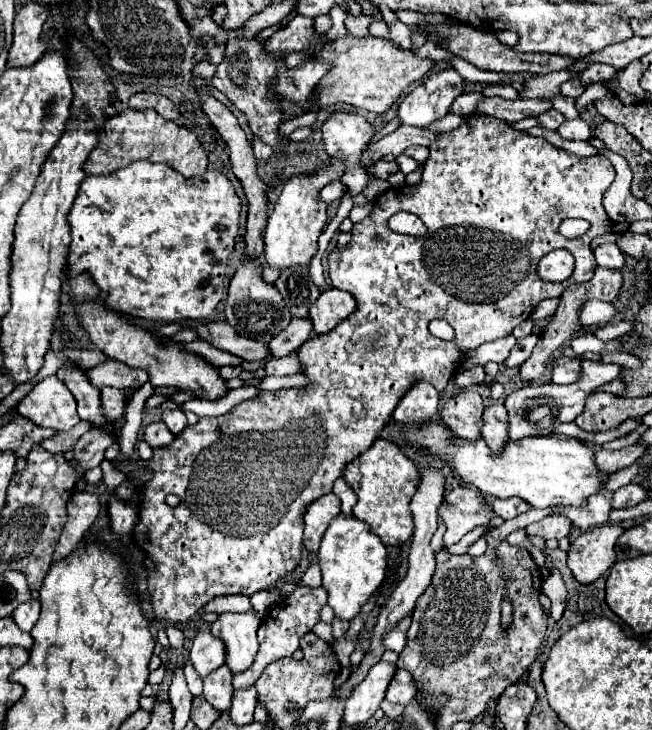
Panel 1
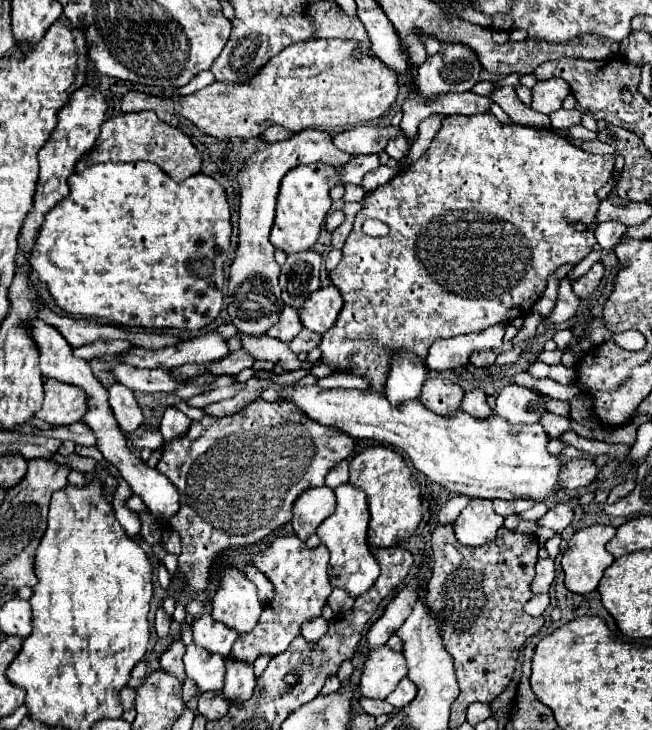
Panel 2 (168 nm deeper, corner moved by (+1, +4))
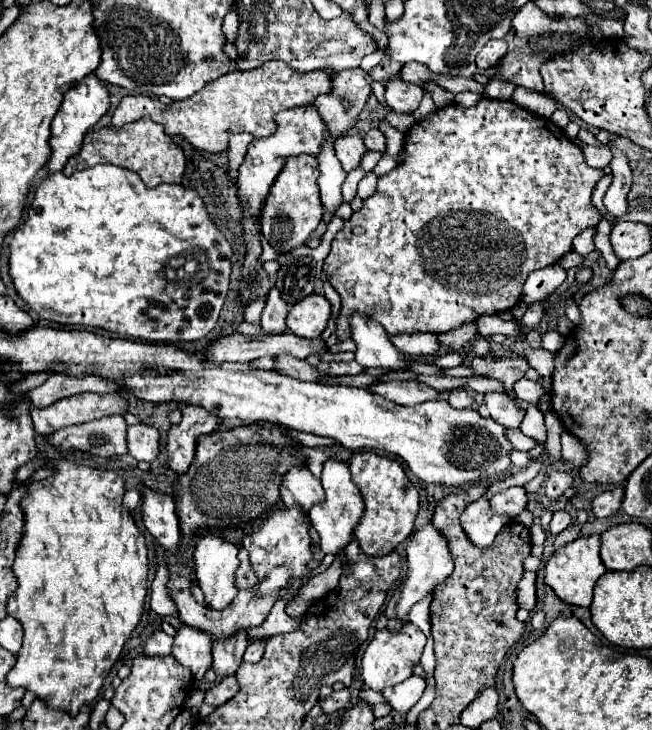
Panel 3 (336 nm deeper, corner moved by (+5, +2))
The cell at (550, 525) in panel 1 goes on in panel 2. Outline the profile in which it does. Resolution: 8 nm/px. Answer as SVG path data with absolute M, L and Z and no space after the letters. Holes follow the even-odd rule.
M557 505L557 507L551 507L551 509L537 521L537 525L549 527L549 529L561 533L565 527L571 525L571 519L573 519L573 509L569 509L569 507L565 507L565 505Z

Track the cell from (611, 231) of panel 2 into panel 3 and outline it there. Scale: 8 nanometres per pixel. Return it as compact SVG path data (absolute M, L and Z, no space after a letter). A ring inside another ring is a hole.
M609 147L613 153L613 159L609 163L611 171L613 171L613 183L609 185L607 193L605 193L605 207L611 215L625 215L627 213L627 193L631 189L631 169L629 169L629 161L627 155L623 155L623 151Z

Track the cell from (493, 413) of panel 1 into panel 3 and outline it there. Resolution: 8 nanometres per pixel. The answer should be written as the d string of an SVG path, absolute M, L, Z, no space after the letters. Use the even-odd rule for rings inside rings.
M453 389L453 391L449 391L449 405L451 407L455 407L455 409L465 409L465 407L471 407L471 403L473 403L473 397L465 391L465 389Z

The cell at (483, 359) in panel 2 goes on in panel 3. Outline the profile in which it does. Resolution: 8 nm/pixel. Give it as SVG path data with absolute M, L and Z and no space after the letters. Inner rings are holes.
M463 323L461 327L457 329L451 329L451 331L445 331L445 333L439 333L439 343L445 345L445 347L451 347L453 351L461 351L463 347L467 347L477 335L477 327L475 323Z

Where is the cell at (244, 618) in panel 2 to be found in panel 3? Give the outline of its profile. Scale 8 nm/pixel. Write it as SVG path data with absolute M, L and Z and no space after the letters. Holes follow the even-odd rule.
M205 535L195 545L195 573L199 579L199 587L205 593L205 601L211 609L225 609L237 595L237 553L237 545L217 535Z

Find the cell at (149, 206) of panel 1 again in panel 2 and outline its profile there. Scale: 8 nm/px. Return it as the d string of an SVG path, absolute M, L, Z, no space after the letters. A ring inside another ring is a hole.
M139 161L139 163L99 163L91 169L85 169L81 173L73 173L69 177L69 199L63 199L57 203L43 221L43 227L39 231L39 239L35 243L35 251L31 257L31 269L39 275L39 281L47 283L51 295L55 297L57 305L71 315L95 315L105 317L119 325L141 325L141 327L177 327L177 329L201 329L207 323L211 323L221 307L223 307L223 263L227 259L229 243L231 243L231 209L225 195L225 189L211 177L197 173L183 183L175 183L169 175L163 175L163 169L155 167L155 163Z

